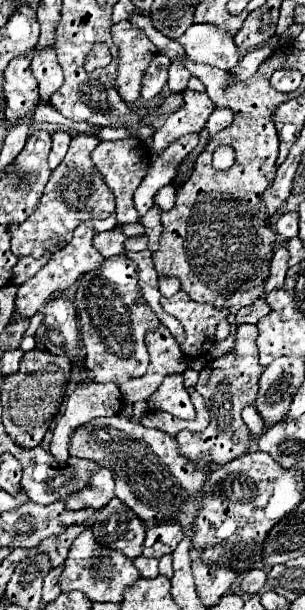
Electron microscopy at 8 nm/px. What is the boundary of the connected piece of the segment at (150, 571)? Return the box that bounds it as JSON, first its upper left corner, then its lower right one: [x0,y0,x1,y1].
[132,559,158,579]

